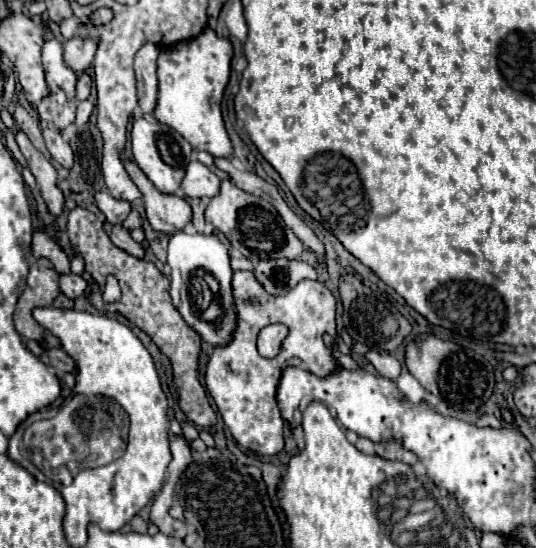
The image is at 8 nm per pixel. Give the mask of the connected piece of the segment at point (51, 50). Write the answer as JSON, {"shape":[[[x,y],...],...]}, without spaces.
{"shape":[[[42,22],[46,30],[46,42],[42,48],[42,62],[46,72],[46,82],[50,94],[42,98],[38,110],[44,110],[50,122],[58,132],[66,130],[74,124],[76,118],[76,74],[66,68],[62,60],[62,44],[54,40],[48,26]]]}

